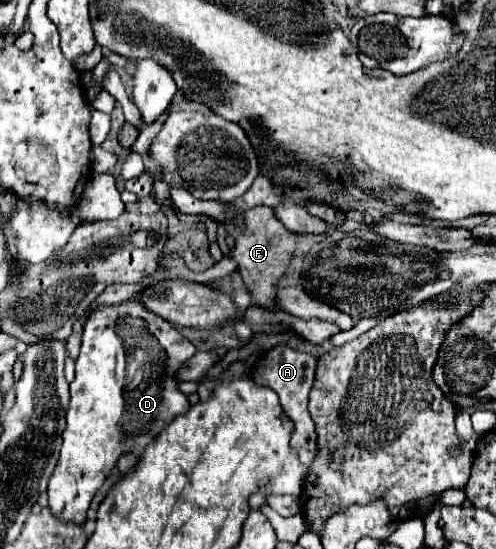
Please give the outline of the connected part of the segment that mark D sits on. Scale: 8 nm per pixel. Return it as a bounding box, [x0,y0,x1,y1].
[48,302,196,524]

